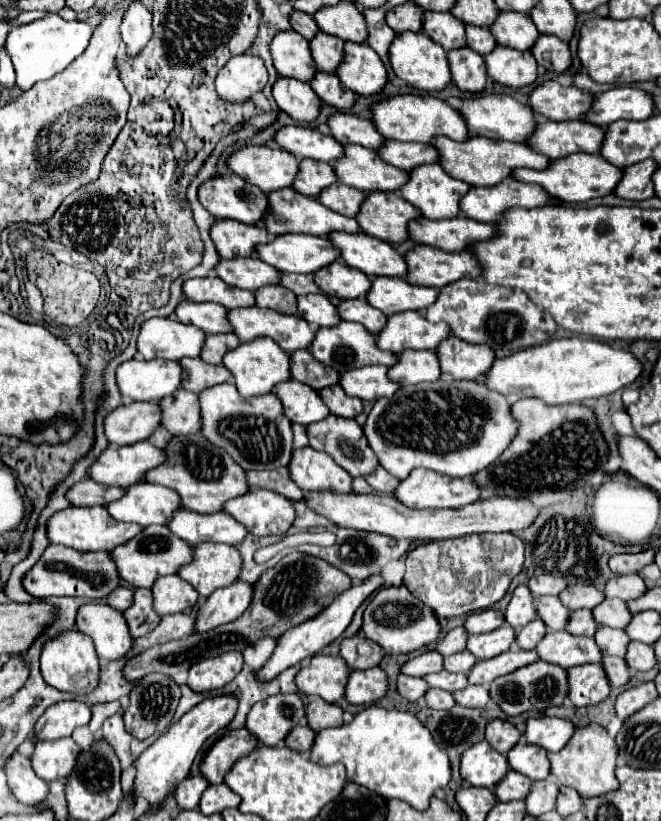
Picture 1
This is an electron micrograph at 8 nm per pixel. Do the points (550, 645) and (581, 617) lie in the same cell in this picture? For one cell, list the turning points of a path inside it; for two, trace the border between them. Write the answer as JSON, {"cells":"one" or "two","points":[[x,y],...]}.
{"cells":"two","points":[[565,629],[569,634],[574,634],[575,636],[593,637]]}

